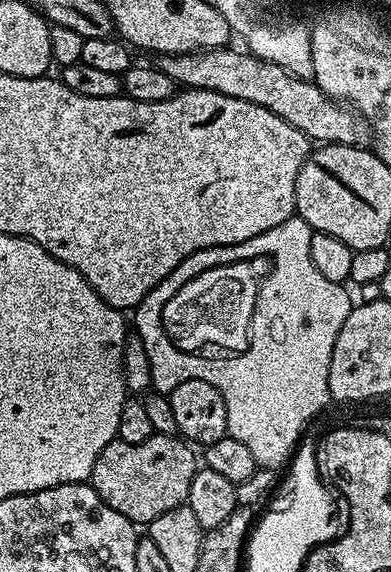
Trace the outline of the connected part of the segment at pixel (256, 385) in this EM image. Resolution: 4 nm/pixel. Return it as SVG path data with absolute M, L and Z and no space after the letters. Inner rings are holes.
M296 214L281 222L281 226L273 226L273 230L257 234L257 238L220 248L203 248L185 258L185 262L181 262L177 270L169 273L133 312L134 331L141 338L141 342L145 342L145 350L149 353L151 388L156 393L170 394L174 388L181 386L181 382L209 382L209 386L216 388L221 398L225 398L227 435L237 438L237 442L245 442L260 468L282 469L282 464L284 467L290 461L300 443L304 435L303 427L329 404L329 362L333 358L333 342L337 342L337 334L341 334L341 326L345 318L349 318L353 307L352 293L350 296L346 292L348 289L342 284L329 282L329 278L324 278L317 266L313 266L313 258L309 258L311 233L311 227ZM258 256L268 256L271 259L271 280L267 280L267 288L263 288L259 312L255 312L255 348L251 348L251 352L247 352L247 356L243 356L243 360L235 364L211 364L211 360L191 360L191 356L185 355L184 351L174 348L170 335L165 331L165 309L178 297L181 286L197 278L197 274L223 270L228 266L238 265L235 264L238 260L255 260Z

